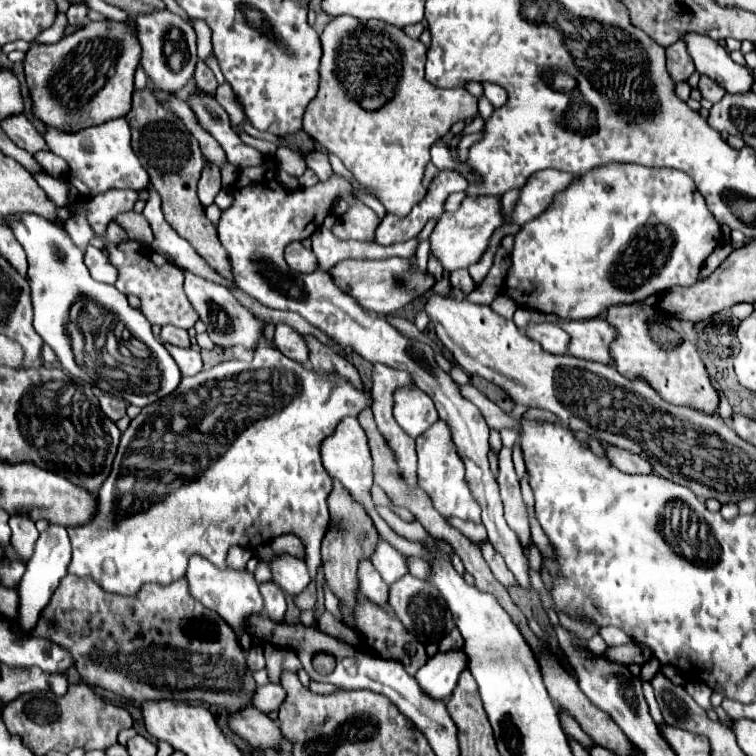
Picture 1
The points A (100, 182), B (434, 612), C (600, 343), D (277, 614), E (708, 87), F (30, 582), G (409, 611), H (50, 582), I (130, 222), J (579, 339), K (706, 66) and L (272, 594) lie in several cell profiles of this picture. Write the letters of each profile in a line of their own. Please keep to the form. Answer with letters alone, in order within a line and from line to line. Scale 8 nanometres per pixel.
A
B G
C J
D L
E
F H
I
K

